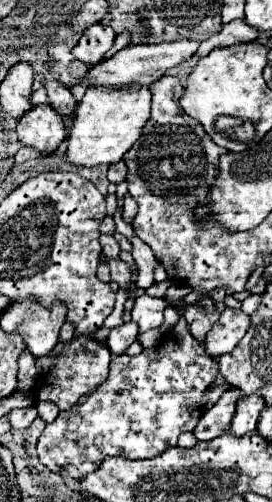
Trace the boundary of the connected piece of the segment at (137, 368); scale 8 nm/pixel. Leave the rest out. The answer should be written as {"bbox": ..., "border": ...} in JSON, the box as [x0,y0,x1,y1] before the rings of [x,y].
{"bbox":[37,318,217,480],"border":[[[181,318],[171,332],[161,336],[157,346],[145,348],[139,356],[133,358],[127,354],[113,356],[107,380],[91,394],[83,396],[83,402],[77,402],[69,412],[59,412],[55,422],[45,426],[37,444],[39,460],[51,472],[79,480],[81,476],[93,472],[105,456],[123,456],[129,460],[153,458],[165,448],[177,446],[179,434],[195,430],[203,414],[201,398],[217,374],[217,362],[205,354],[203,346],[191,336],[185,318]]]}

